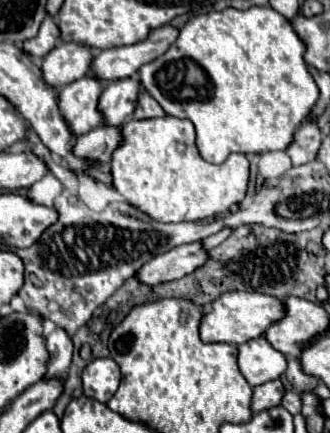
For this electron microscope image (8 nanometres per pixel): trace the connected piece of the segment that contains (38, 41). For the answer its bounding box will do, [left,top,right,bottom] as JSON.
[23,17,59,57]

